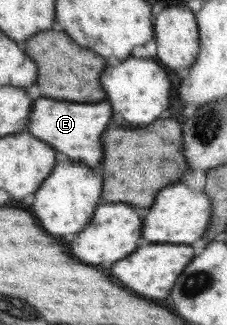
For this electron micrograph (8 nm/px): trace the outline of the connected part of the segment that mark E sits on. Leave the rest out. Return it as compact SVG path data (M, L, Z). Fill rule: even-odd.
M38 98L38 106L34 106L34 122L29 122L26 130L30 134L42 138L58 155L65 155L74 162L82 162L86 166L100 171L102 162L102 142L100 136L112 124L112 110L108 102L100 104L78 104L78 102L64 102L52 98Z

